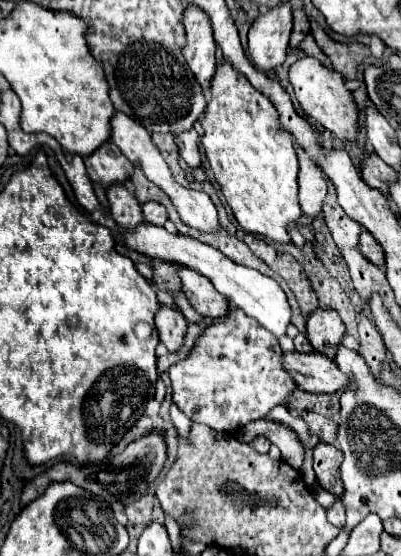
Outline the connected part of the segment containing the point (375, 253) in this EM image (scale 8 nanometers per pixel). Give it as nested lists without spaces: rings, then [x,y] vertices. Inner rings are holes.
[[[363,230],[363,232],[361,232],[359,250],[363,252],[363,256],[365,256],[369,262],[373,262],[373,264],[377,264],[377,266],[385,264],[385,254],[383,254],[381,244],[379,244],[379,242],[373,238],[373,234],[371,234],[371,232],[367,232],[367,230]]]

